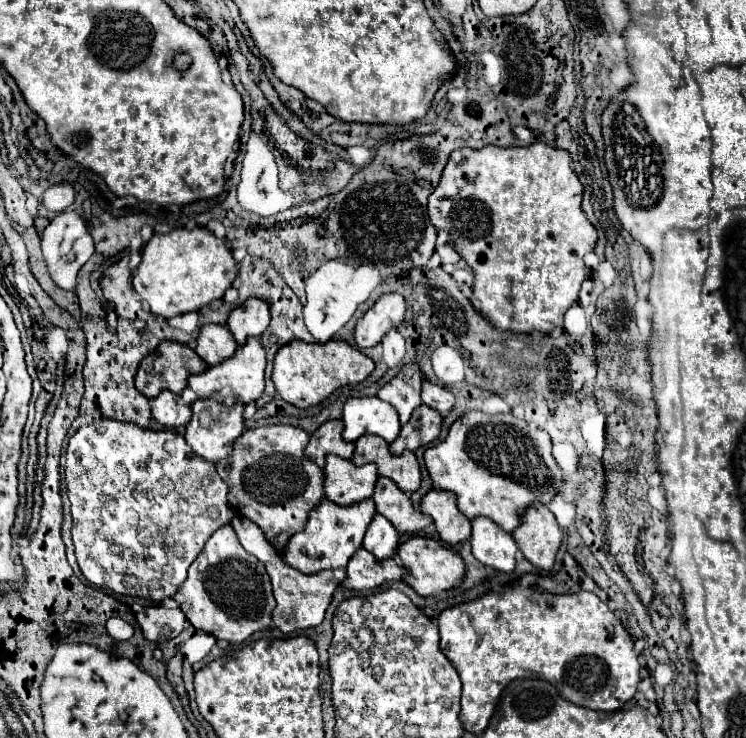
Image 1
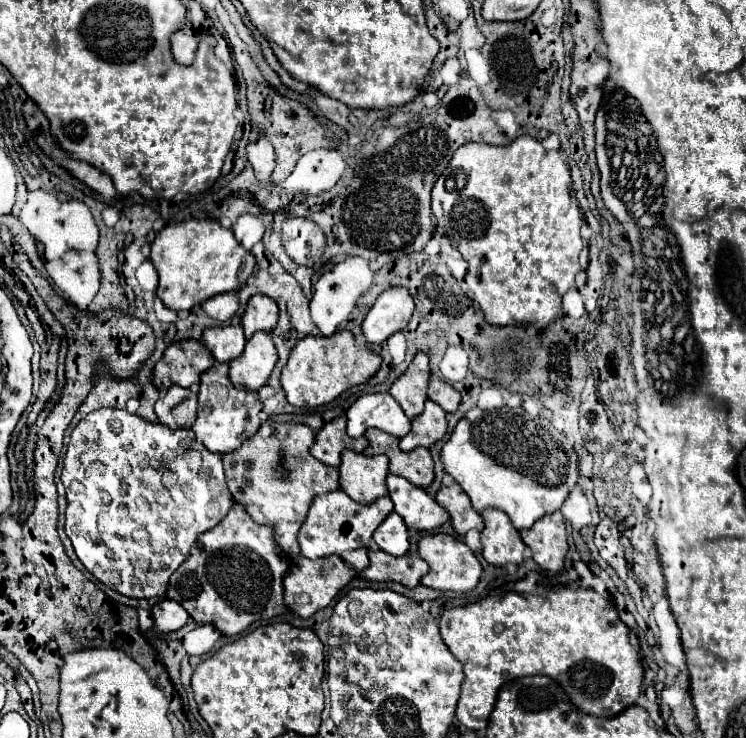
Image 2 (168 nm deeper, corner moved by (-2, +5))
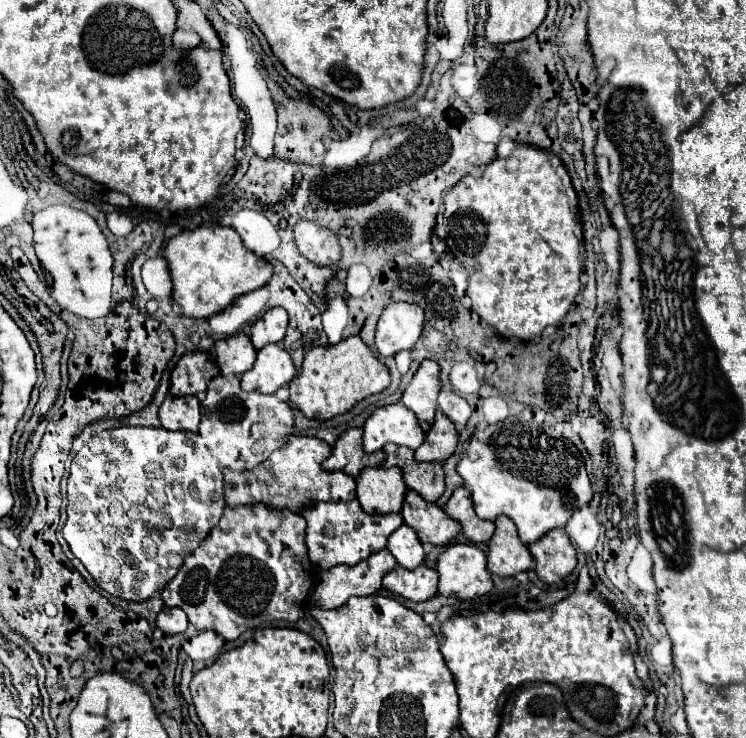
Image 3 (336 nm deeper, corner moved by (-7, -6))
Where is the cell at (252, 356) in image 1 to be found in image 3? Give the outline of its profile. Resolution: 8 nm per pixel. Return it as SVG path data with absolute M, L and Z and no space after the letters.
M269 344L257 352L257 360L251 370L241 376L241 388L251 392L273 394L281 386L289 384L297 374L297 368L281 344Z

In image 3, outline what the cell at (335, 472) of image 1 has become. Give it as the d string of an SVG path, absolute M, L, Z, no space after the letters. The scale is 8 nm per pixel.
M365 468L355 478L357 500L367 514L401 512L407 486L401 476L401 468Z

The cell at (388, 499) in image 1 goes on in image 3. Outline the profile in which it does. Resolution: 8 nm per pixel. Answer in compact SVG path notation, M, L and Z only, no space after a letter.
M409 490L405 496L405 504L401 516L407 526L411 526L421 542L429 542L435 546L449 544L461 530L461 524L449 518L437 504L425 502L417 492Z

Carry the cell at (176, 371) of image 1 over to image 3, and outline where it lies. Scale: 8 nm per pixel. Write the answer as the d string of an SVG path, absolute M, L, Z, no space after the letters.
M193 350L185 354L171 372L171 394L187 396L207 390L207 382L219 374L219 368L209 352Z

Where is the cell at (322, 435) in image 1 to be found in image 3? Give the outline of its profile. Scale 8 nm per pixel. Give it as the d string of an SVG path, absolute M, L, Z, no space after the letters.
M351 428L339 436L339 440L333 446L333 454L323 462L325 470L341 470L353 478L359 476L361 468L367 466L381 466L385 460L385 452L373 452L365 454L361 448L363 440L363 430L361 428Z

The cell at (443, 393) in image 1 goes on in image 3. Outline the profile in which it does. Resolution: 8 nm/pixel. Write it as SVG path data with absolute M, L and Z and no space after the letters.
M441 390L441 394L439 394L439 410L453 420L453 424L459 432L465 428L469 416L471 416L471 408L465 402L465 398L461 398L455 392L445 392L445 390Z

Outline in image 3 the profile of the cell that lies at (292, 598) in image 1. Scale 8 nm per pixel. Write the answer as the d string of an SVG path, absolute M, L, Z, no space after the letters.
M385 548L383 552L375 552L367 560L361 560L361 564L355 566L337 566L321 572L321 582L311 592L311 602L321 608L339 608L345 604L351 596L371 596L381 588L383 576L397 566L393 554Z

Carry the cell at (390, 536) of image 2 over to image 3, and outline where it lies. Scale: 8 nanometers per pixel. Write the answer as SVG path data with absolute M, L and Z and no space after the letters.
M407 524L397 528L397 532L393 532L389 536L387 550L395 556L397 564L407 570L413 570L425 562L423 544L421 544L417 532L413 532L413 528L409 528Z

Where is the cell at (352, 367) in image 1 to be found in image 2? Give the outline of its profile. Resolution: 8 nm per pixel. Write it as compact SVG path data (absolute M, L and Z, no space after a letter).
M340 331L330 337L304 337L292 347L288 363L282 369L280 383L292 405L318 407L334 401L342 391L368 381L380 365L382 359L366 347L358 347L350 331Z

